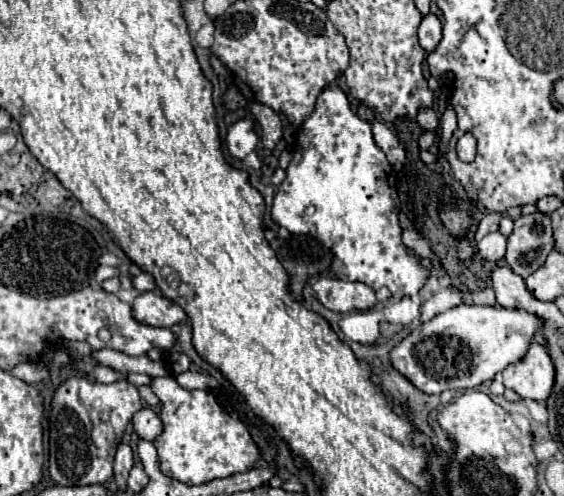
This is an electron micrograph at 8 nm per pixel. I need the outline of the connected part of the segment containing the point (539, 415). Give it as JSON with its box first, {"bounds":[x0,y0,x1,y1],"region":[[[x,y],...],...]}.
{"bounds":[527,400,548,423],"region":[[[534,400],[527,401],[527,407],[532,415],[532,418],[539,423],[546,423],[548,421],[548,411],[545,402],[538,403]]]}

